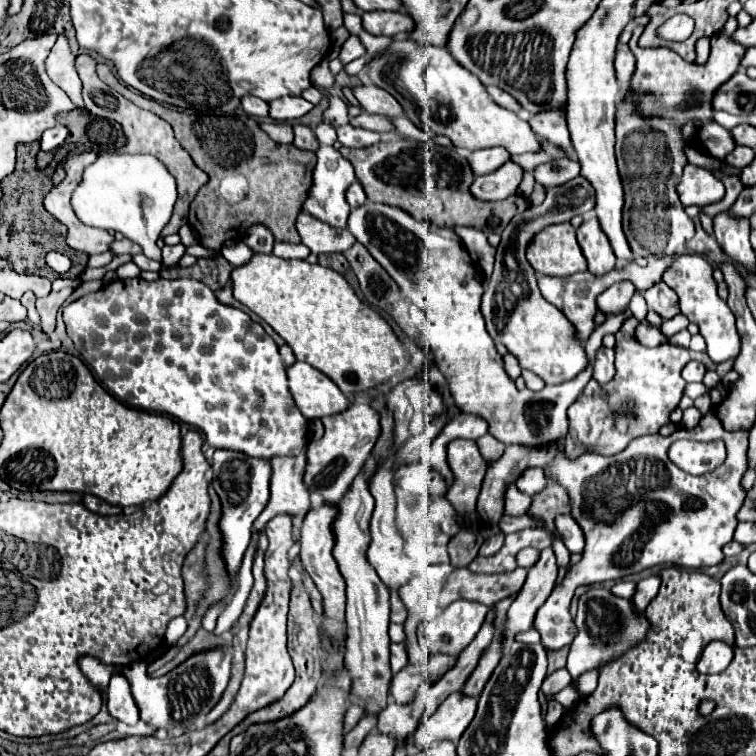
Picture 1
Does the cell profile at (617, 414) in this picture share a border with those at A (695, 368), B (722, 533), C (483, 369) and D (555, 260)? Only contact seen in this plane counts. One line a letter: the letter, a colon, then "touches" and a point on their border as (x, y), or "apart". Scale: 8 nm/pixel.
A: touches (682, 370)
B: touches (613, 453)
C: touches (570, 406)
D: apart

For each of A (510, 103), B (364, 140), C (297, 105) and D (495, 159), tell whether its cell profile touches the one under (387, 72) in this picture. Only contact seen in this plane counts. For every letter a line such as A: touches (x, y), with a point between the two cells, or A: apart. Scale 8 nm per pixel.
A: touches (497, 103)
B: apart
C: apart
D: touches (491, 147)

